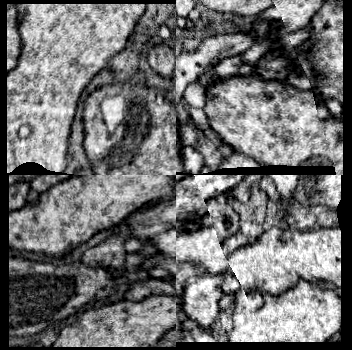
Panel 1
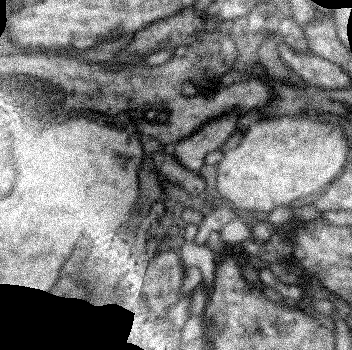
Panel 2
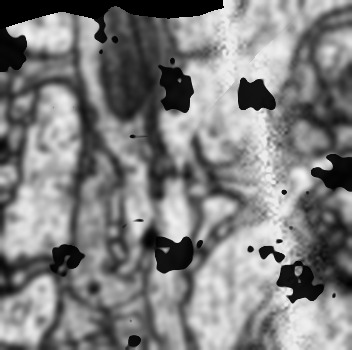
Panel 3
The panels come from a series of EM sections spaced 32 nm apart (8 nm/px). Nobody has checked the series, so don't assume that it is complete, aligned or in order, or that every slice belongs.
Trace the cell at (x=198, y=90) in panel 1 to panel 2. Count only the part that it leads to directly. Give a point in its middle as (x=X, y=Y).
(x=191, y=329)

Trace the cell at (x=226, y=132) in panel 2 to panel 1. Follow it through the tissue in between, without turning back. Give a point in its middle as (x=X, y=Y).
(x=201, y=302)

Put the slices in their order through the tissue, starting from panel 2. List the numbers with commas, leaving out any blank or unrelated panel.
2, 3, 1

